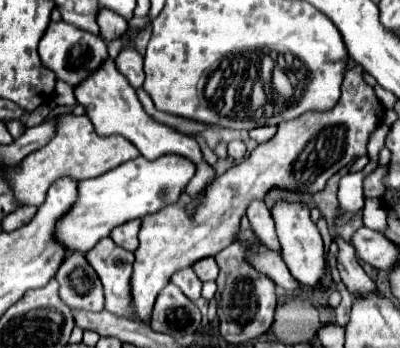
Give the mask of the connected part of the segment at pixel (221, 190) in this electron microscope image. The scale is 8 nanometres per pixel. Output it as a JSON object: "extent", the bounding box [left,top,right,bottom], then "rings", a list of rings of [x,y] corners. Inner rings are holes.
{"extent":[131,66,383,320],"rings":[[[353,66],[345,72],[341,84],[341,98],[331,110],[305,112],[295,120],[281,122],[277,126],[277,134],[269,142],[259,144],[247,160],[235,162],[223,176],[211,180],[205,190],[203,202],[199,204],[199,210],[193,218],[189,218],[183,210],[183,206],[189,202],[185,194],[179,198],[177,204],[171,204],[155,214],[147,214],[141,224],[139,248],[135,252],[131,276],[131,292],[139,318],[147,320],[157,294],[165,288],[167,280],[173,276],[175,270],[193,266],[205,256],[215,256],[233,242],[235,234],[239,232],[239,220],[253,198],[263,198],[265,192],[275,186],[309,194],[323,190],[327,180],[335,172],[351,164],[355,158],[367,154],[369,136],[381,124],[381,118],[383,110],[379,100],[373,94],[365,94],[361,66]],[[363,104],[367,104],[369,110],[375,112],[363,112]]]}

